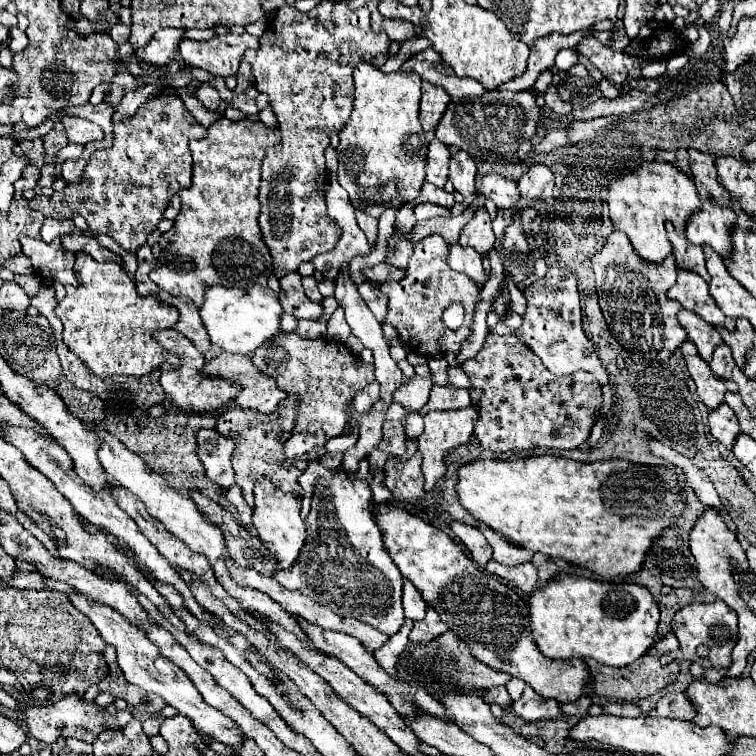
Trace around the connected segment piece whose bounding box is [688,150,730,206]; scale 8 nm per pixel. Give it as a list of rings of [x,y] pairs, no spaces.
[[[688,150],[688,154],[690,154],[690,170],[692,170],[692,178],[696,182],[698,194],[712,196],[718,200],[720,206],[726,206],[730,198],[728,198],[728,190],[724,190],[724,186],[720,186],[720,182],[718,182],[714,158],[700,150]]]

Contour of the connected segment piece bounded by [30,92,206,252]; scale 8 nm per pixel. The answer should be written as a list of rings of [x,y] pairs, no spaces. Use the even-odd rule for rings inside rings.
[[[162,92],[156,98],[150,98],[144,106],[138,108],[138,112],[132,118],[122,120],[114,126],[114,144],[108,150],[98,150],[92,154],[84,176],[78,184],[68,184],[64,190],[54,192],[50,198],[44,194],[38,194],[30,200],[30,208],[40,210],[44,216],[54,218],[70,218],[74,214],[80,214],[88,222],[90,232],[100,232],[112,236],[124,250],[136,252],[144,242],[146,236],[158,228],[158,222],[164,218],[166,204],[174,194],[178,194],[182,188],[190,186],[192,176],[192,156],[188,142],[192,138],[204,138],[206,130],[190,116],[184,102],[180,98],[168,98],[168,92]]]

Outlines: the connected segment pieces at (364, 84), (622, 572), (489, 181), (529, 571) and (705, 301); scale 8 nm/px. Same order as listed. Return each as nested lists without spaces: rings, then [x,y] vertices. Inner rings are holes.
[[[360,62],[354,74],[354,110],[344,130],[340,132],[338,152],[338,182],[348,192],[354,206],[360,206],[370,216],[380,216],[386,206],[398,208],[402,204],[414,202],[420,196],[420,188],[424,184],[424,164],[426,164],[426,144],[420,142],[422,126],[418,122],[418,104],[420,104],[420,76],[410,72],[382,72],[370,62]]]
[[[552,454],[530,456],[526,460],[476,460],[462,466],[458,478],[456,490],[460,504],[482,524],[518,546],[562,558],[576,566],[586,566],[608,580],[636,574],[640,562],[644,562],[648,550],[652,550],[652,542],[656,542],[668,526],[676,524],[686,504],[682,502],[678,486],[670,490],[670,468],[642,466],[618,458],[588,464]]]
[[[476,176],[476,192],[492,200],[498,208],[510,208],[518,198],[516,182],[502,176]]]
[[[490,560],[486,564],[486,570],[490,574],[496,574],[500,578],[514,582],[524,594],[532,594],[534,586],[538,582],[538,570],[532,566],[532,562],[524,562],[524,564],[518,564],[518,566],[504,566],[496,560]]]
[[[678,270],[678,280],[668,290],[668,298],[678,300],[686,310],[696,312],[712,326],[734,330],[734,320],[720,314],[720,308],[716,306],[716,302],[712,302],[712,296],[708,294],[708,284],[692,270]]]

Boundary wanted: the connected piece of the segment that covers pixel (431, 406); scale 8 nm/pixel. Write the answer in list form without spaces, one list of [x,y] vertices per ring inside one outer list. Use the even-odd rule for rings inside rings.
[[[442,386],[442,388],[432,388],[430,390],[430,400],[428,404],[418,410],[422,416],[430,410],[460,410],[470,406],[470,394],[468,390],[456,388],[456,386]]]

